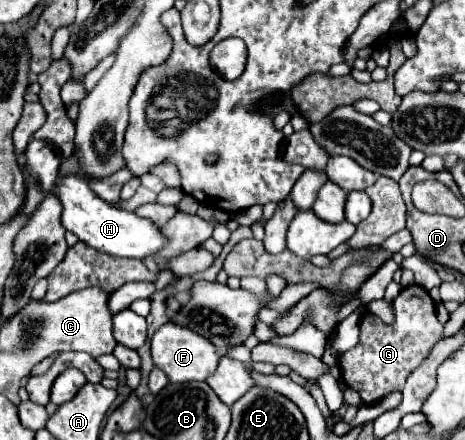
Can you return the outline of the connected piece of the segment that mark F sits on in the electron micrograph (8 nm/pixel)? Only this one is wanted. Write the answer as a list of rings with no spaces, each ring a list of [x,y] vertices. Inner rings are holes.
[[[176,323],[162,325],[152,337],[152,359],[158,369],[162,369],[172,383],[188,383],[188,381],[206,381],[218,367],[218,353],[208,339],[196,335],[192,329],[180,327]]]

